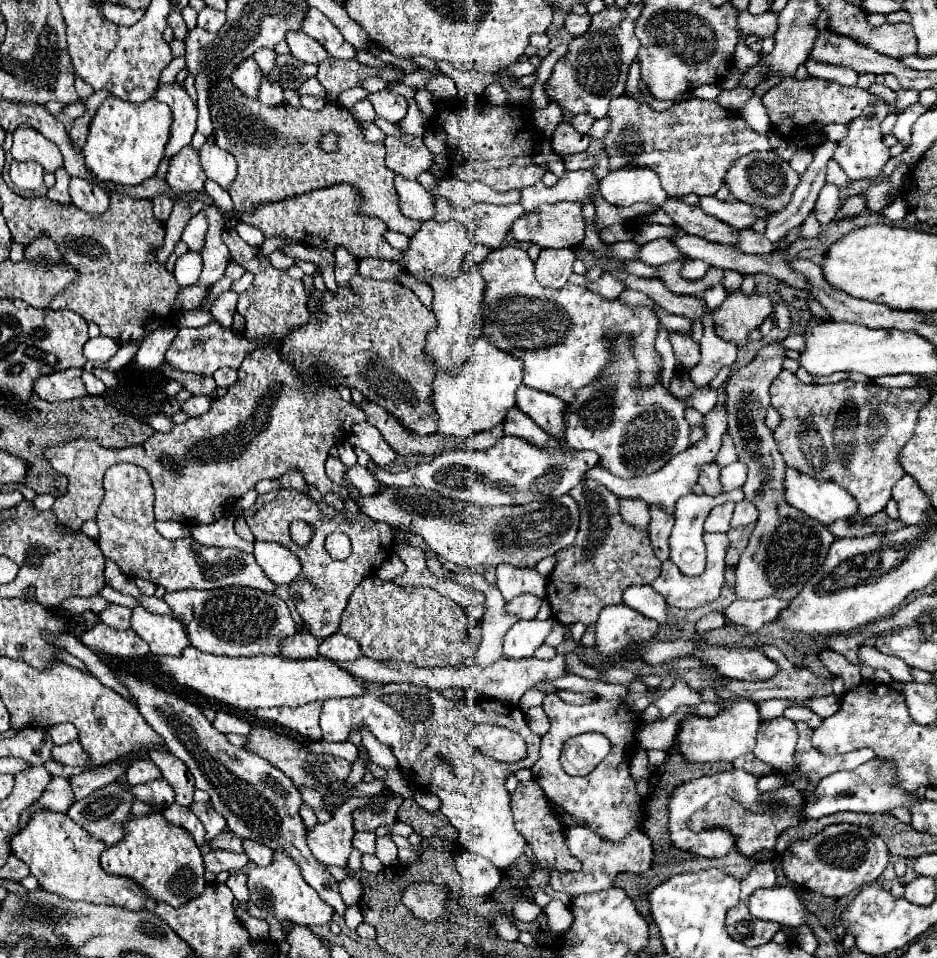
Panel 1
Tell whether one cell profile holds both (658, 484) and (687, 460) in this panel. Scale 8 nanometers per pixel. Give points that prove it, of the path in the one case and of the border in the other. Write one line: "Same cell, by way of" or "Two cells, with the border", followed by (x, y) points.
Same cell, by way of (672, 471)

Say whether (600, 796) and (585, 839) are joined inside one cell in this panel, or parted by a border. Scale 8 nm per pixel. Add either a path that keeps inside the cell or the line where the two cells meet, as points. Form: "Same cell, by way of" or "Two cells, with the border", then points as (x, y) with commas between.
Two cells, with the border (580, 823), (584, 827), (592, 828), (592, 831), (604, 836), (604, 839), (612, 840), (612, 843), (619, 843), (627, 834), (642, 827)

